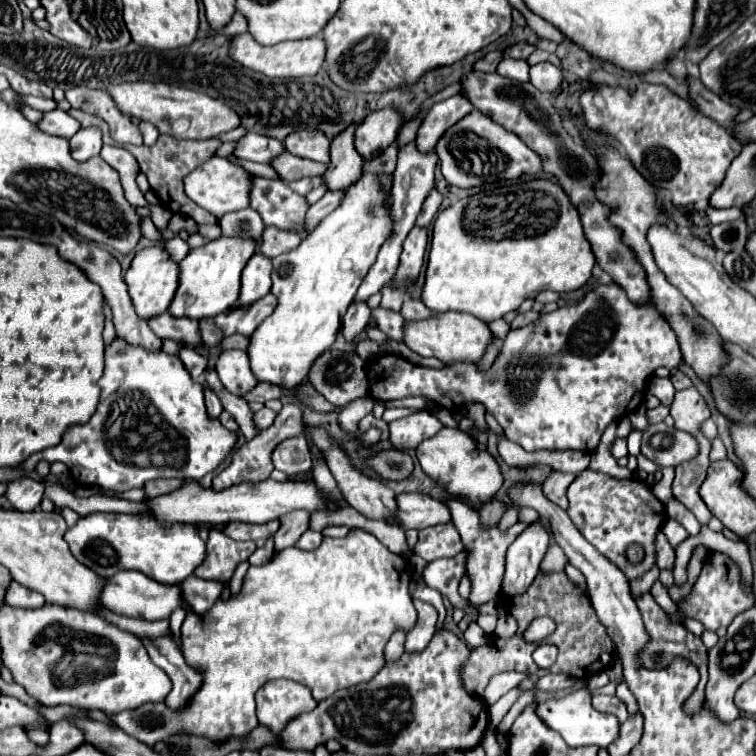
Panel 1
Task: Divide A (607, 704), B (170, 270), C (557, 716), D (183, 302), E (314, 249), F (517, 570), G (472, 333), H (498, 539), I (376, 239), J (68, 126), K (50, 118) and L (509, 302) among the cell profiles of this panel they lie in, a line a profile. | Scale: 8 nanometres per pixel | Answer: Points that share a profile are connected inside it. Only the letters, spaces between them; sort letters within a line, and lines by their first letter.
A
B
C
D
E I
F
G
H
J K
L

